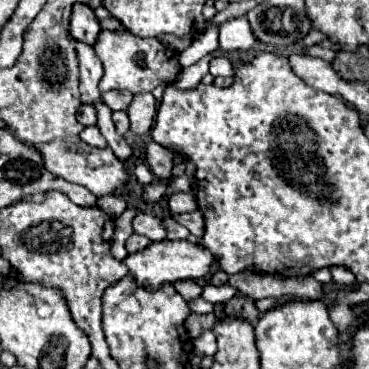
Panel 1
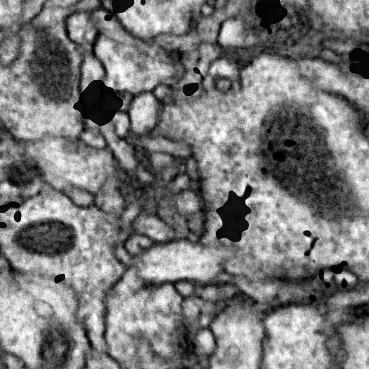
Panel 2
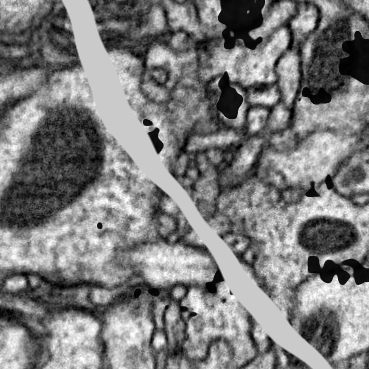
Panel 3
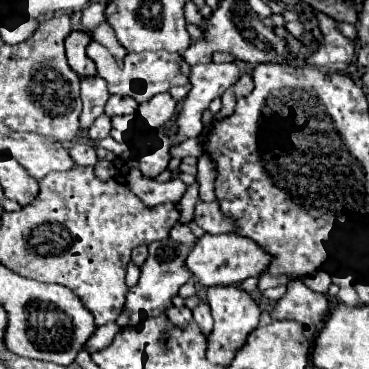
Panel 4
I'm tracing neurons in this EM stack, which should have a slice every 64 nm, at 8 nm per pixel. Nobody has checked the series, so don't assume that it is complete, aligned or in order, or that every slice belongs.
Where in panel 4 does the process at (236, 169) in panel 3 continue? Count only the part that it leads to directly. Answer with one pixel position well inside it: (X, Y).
(153, 194)

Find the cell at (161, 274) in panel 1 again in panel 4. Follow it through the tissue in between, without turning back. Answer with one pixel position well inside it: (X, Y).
(217, 260)

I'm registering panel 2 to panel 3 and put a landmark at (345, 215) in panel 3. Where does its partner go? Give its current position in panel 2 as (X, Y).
(27, 217)

